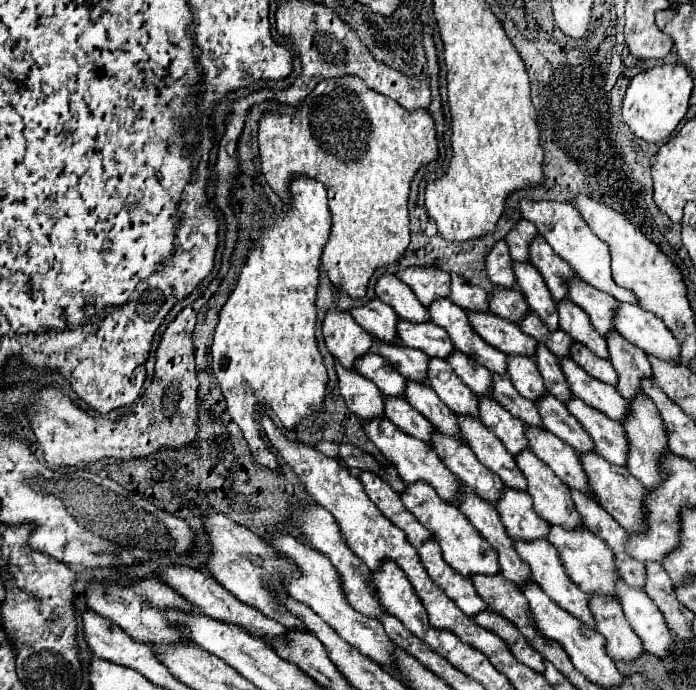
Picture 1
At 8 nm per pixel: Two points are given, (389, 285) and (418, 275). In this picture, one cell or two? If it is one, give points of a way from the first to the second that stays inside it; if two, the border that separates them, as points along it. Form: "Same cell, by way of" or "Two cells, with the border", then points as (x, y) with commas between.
Two cells, with the border (396, 275), (397, 278), (400, 278), (414, 292), (414, 297), (417, 297), (418, 301), (421, 302), (423, 306), (427, 307)

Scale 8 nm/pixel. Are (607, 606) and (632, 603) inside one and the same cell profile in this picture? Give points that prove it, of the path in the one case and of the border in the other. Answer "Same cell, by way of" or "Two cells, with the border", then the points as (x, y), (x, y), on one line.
Two cells, with the border (615, 596), (622, 606), (627, 622), (635, 631), (635, 634), (641, 638), (643, 650)

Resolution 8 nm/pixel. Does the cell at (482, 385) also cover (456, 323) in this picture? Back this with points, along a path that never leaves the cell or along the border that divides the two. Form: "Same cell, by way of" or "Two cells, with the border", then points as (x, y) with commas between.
Two cells, with the border (456, 349), (485, 366), (492, 373)

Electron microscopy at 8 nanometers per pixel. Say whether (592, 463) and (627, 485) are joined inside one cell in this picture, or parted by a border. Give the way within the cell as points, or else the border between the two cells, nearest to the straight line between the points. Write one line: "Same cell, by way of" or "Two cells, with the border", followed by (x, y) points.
Same cell, by way of (603, 470)

